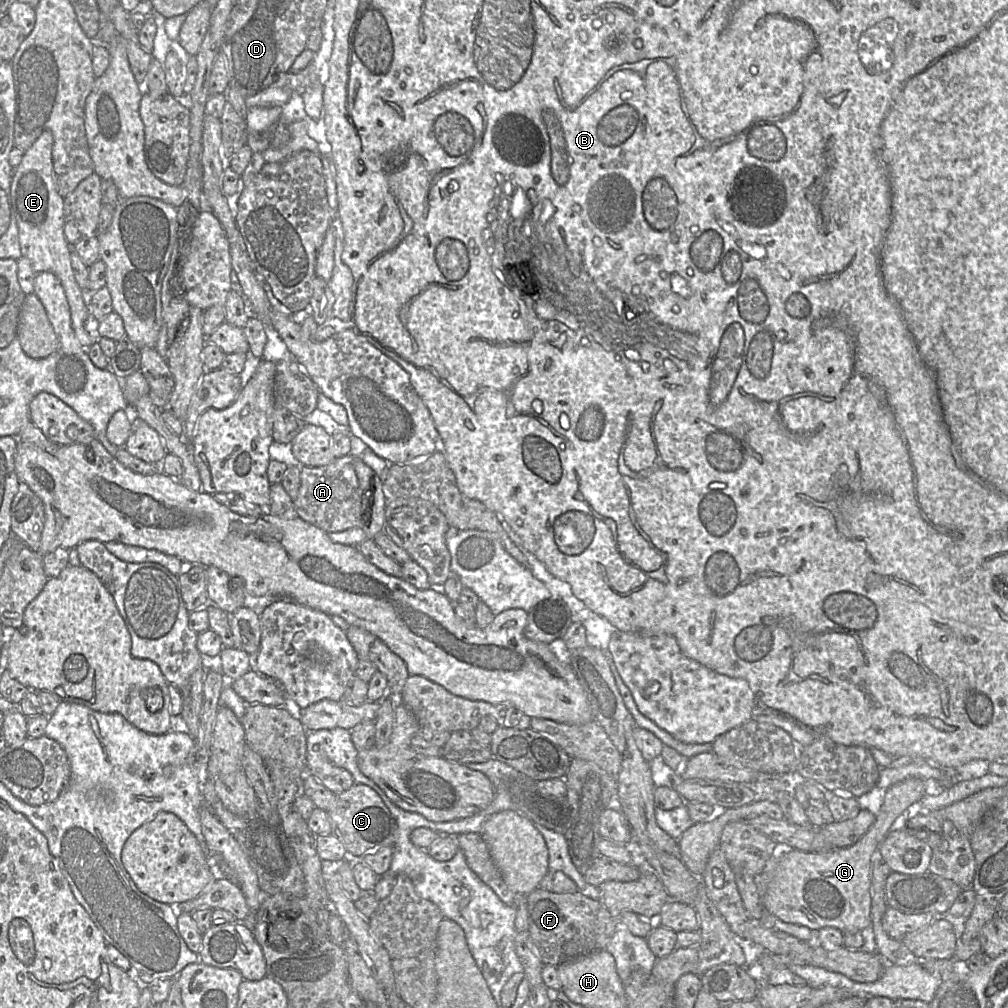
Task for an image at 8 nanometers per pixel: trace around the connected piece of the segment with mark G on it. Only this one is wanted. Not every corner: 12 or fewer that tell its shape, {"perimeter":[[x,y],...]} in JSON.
{"perimeter":[[886,790],[869,830],[824,852],[782,849],[763,871],[767,915],[847,933],[871,925],[871,860],[926,794]]}

